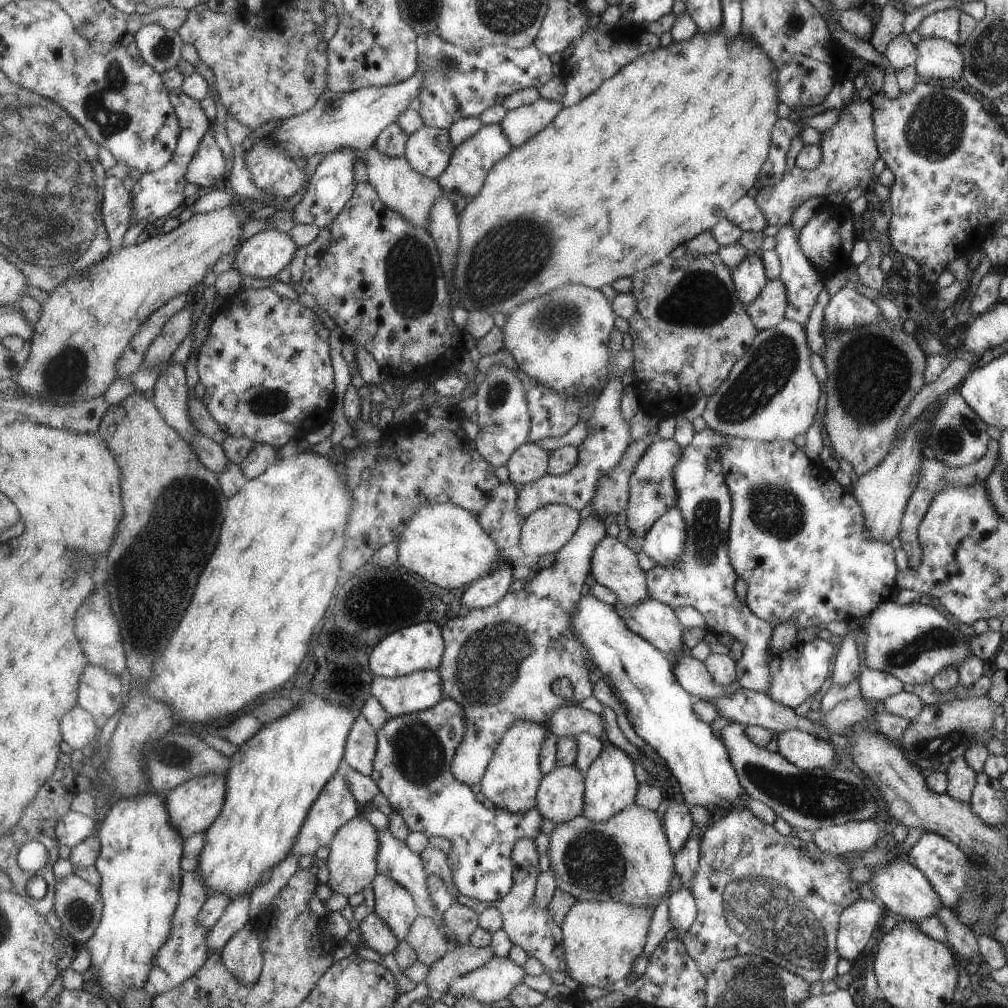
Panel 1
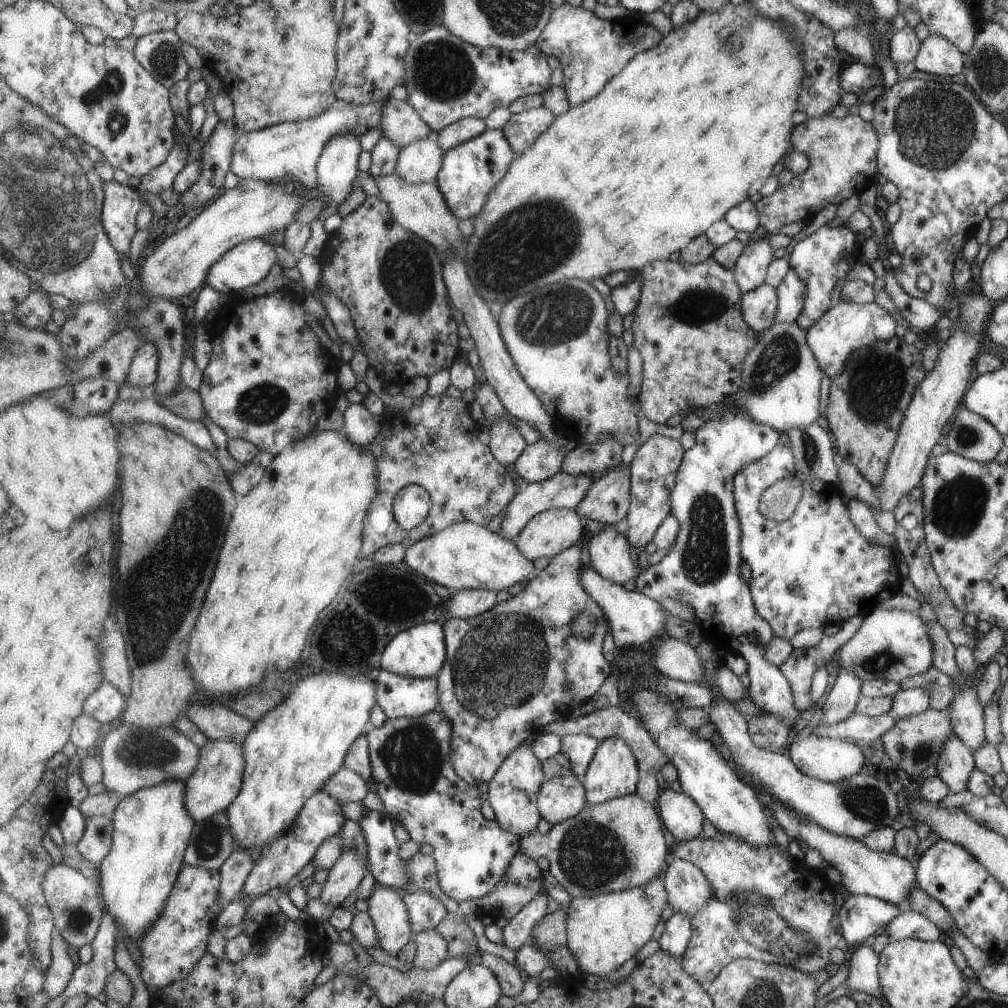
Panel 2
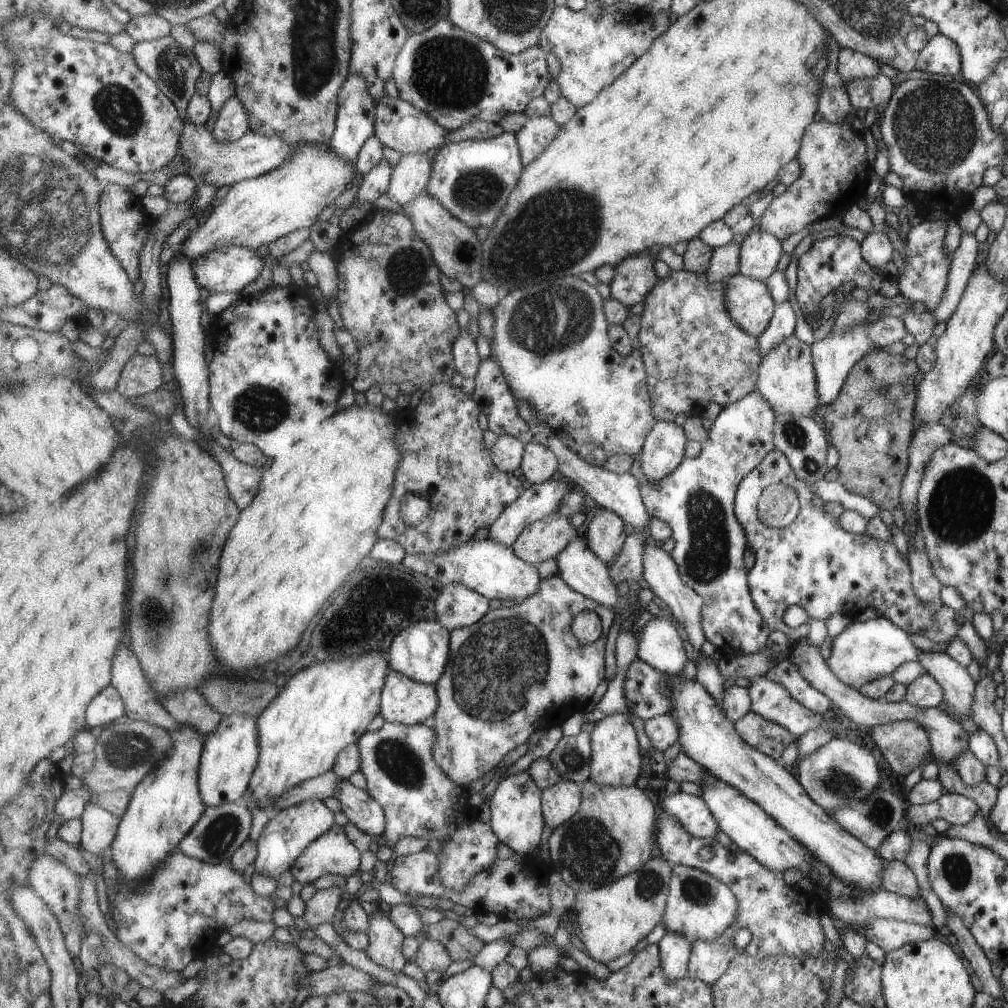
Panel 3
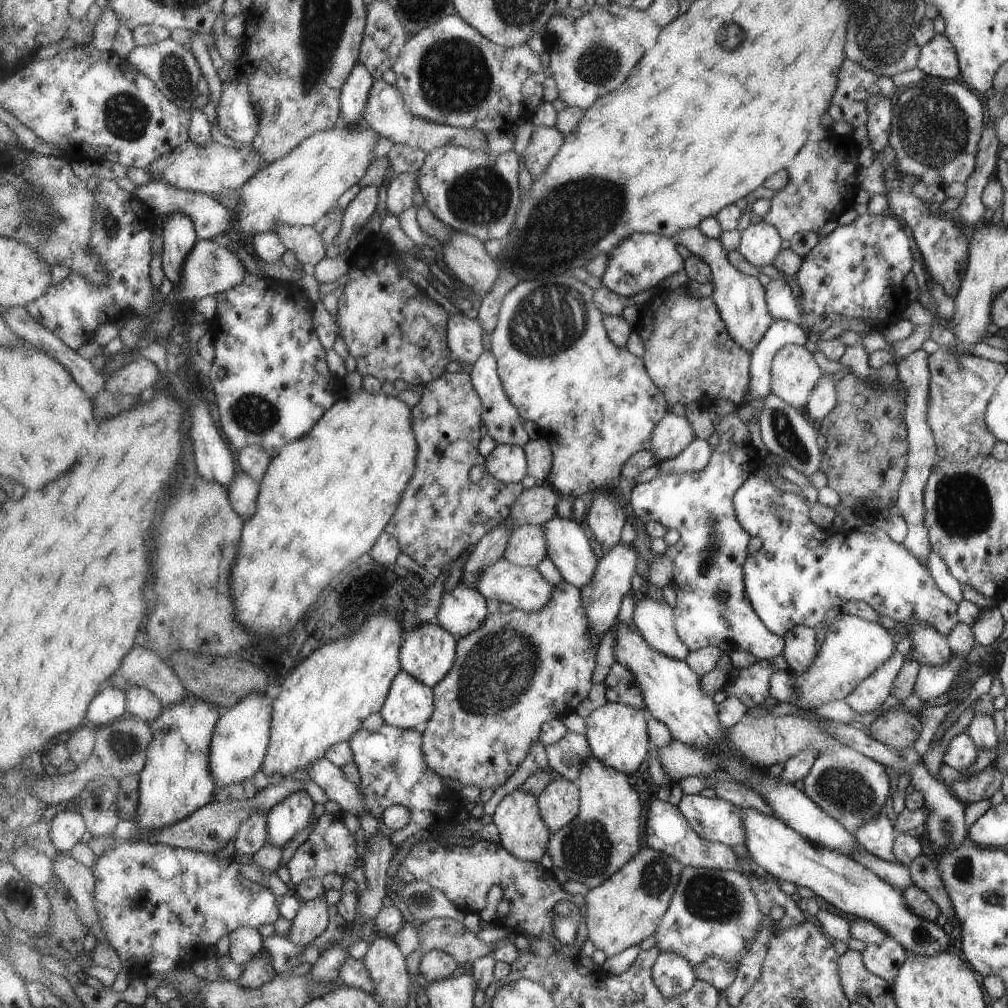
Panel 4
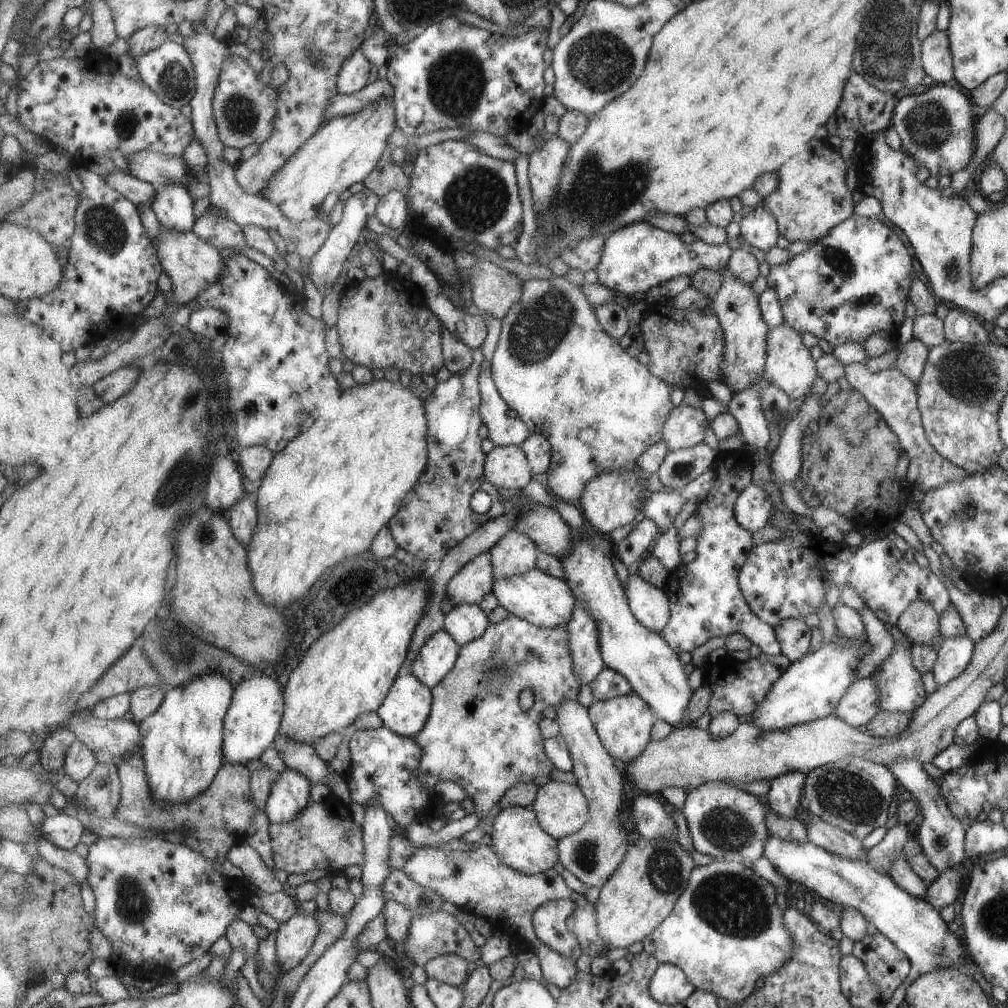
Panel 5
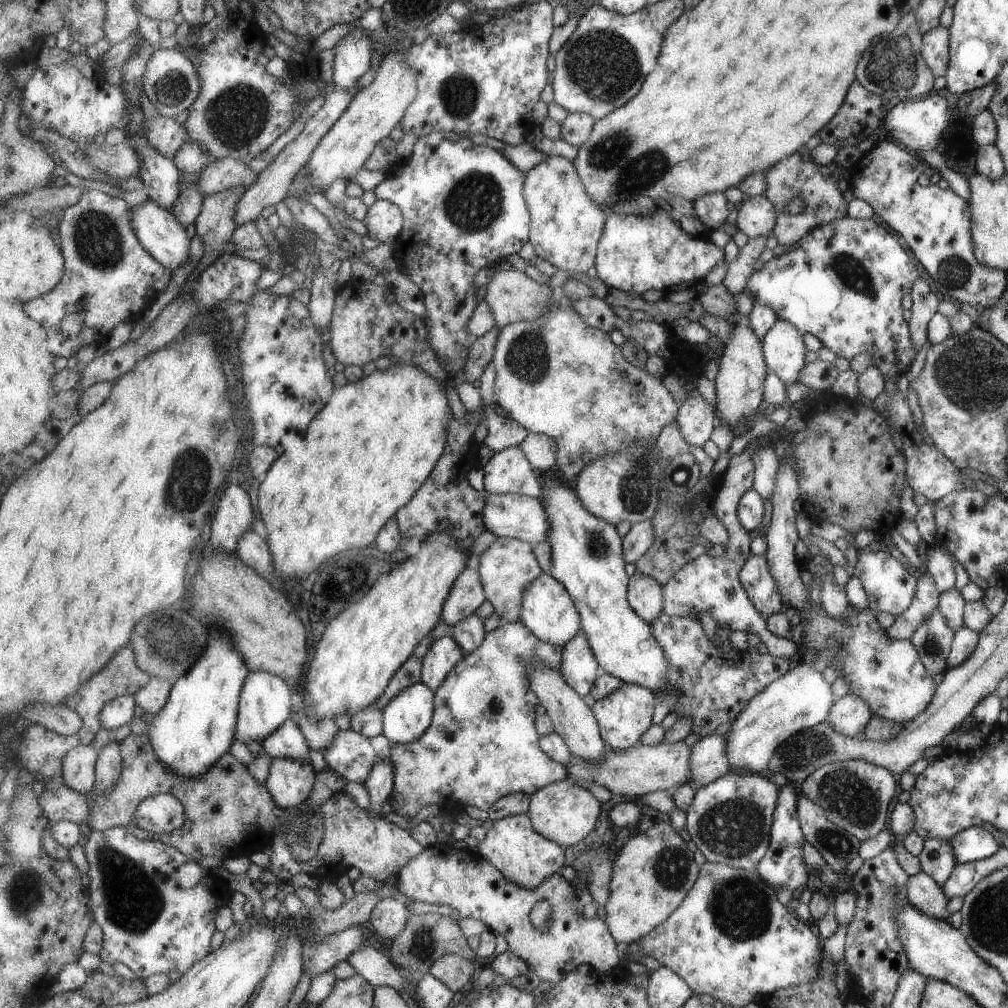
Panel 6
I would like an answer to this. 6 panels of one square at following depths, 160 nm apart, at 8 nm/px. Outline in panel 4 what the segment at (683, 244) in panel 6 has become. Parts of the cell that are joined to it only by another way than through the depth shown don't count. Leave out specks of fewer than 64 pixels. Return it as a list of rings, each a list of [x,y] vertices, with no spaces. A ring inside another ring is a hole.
[[[633,233],[607,255],[609,260],[603,284],[626,297],[657,288],[662,280],[686,268],[686,260],[679,254],[676,240],[655,233]]]

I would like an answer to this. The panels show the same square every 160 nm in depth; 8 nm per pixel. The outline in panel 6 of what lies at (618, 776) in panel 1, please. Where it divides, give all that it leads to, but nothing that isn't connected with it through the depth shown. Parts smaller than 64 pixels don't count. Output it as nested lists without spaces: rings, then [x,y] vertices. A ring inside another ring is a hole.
[[[623,683],[608,697],[596,701],[593,709],[607,746],[625,750],[641,744],[642,736],[654,725],[653,714],[657,705],[657,692],[637,683]]]

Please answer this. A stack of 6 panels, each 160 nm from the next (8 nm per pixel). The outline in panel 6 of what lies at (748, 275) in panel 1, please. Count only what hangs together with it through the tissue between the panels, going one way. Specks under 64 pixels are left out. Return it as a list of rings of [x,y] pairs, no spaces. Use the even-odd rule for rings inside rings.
[[[766,194],[748,197],[738,210],[736,225],[749,239],[768,235],[777,220],[777,211]]]

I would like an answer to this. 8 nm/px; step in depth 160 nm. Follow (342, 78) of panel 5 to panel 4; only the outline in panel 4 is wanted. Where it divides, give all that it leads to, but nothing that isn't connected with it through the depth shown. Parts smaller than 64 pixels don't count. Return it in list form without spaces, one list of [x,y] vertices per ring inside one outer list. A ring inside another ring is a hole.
[[[363,63],[354,66],[346,85],[342,88],[342,120],[345,125],[358,125],[364,122],[363,113],[375,84],[374,74]]]

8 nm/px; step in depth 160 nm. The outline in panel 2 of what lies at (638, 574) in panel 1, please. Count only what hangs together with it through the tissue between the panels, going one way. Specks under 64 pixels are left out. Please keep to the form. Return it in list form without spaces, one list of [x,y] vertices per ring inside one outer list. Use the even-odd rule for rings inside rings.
[[[604,525],[589,542],[590,564],[605,578],[617,584],[625,584],[637,578],[637,563],[631,556],[631,545],[627,534],[622,534],[615,525]]]

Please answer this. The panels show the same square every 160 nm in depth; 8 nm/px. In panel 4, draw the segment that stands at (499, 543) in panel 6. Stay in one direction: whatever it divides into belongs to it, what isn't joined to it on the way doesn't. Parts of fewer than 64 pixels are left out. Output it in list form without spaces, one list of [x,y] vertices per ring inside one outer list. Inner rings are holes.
[[[521,525],[513,530],[503,556],[522,567],[537,567],[548,557],[548,540],[542,525]]]

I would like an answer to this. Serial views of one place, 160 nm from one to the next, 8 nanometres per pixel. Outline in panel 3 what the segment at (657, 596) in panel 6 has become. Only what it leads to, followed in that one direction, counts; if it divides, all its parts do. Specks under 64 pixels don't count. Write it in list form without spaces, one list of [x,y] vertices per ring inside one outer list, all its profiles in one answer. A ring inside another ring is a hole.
[[[653,617],[642,630],[638,657],[653,669],[681,676],[689,660],[683,641],[671,619]]]

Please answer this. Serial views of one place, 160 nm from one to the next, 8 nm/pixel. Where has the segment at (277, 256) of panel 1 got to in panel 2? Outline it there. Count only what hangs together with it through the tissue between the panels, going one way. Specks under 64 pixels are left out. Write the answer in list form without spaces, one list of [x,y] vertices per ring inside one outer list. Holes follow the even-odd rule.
[[[251,239],[239,243],[210,268],[206,284],[222,293],[239,292],[241,288],[259,284],[269,274],[271,266],[277,263],[277,252],[271,243],[271,241],[265,242],[265,239]]]

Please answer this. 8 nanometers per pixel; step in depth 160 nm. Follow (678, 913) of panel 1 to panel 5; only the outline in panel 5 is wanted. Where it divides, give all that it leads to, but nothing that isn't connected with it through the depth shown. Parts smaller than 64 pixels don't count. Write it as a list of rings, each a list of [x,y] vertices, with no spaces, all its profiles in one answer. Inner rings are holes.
[[[669,963],[657,966],[654,978],[650,982],[651,994],[666,1005],[686,1001],[696,990],[696,986],[687,978],[686,972]]]

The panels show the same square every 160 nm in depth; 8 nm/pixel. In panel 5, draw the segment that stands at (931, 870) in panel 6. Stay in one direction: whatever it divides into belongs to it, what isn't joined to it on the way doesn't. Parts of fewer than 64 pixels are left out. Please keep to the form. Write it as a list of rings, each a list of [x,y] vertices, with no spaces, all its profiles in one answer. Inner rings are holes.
[[[896,759],[889,769],[899,779],[905,791],[911,794],[921,811],[921,825],[917,828],[916,839],[919,841],[923,856],[935,870],[940,873],[951,869],[957,863],[966,863],[964,856],[965,827],[947,808],[944,798],[939,792],[934,780],[921,768],[920,762],[915,759]]]

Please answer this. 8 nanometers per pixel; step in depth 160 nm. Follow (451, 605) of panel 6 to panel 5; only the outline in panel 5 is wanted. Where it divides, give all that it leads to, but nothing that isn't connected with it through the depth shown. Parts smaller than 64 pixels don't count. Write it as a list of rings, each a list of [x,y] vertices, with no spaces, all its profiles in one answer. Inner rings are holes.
[[[490,551],[484,552],[463,567],[447,585],[447,597],[453,606],[479,604],[494,589],[494,562]]]

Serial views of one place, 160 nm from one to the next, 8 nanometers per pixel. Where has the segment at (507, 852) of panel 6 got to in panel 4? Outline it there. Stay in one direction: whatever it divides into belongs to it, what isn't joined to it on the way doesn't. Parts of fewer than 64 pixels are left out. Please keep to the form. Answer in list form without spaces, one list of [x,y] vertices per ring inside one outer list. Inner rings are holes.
[[[517,788],[503,798],[492,818],[499,830],[500,843],[517,858],[539,863],[548,854],[552,832],[542,817],[540,802],[535,795]]]

